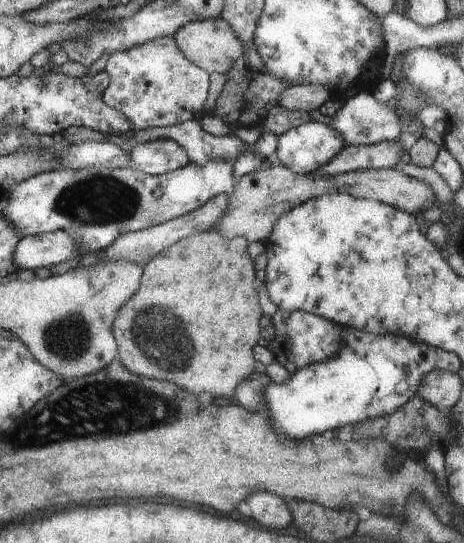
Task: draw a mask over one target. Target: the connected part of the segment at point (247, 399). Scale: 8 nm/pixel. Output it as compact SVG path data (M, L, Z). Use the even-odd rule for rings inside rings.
M251 372L234 389L233 403L247 411L265 411L264 390L271 383L267 374Z

